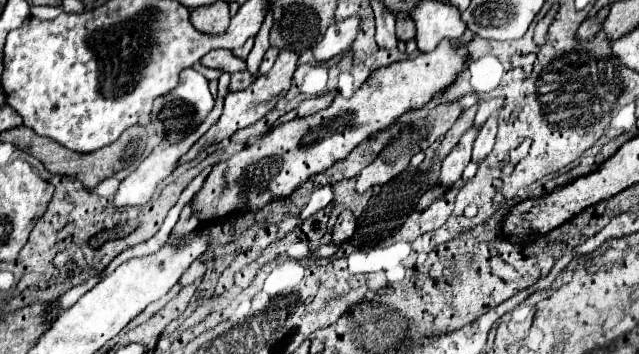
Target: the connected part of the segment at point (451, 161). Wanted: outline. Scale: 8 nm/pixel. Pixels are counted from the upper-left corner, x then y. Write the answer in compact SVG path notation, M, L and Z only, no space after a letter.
M472 126L470 130L466 130L466 134L460 138L460 142L452 148L452 152L444 158L442 162L442 170L440 170L440 184L446 186L448 182L456 182L462 178L462 172L464 168L468 166L470 162L470 154L472 154L472 142L476 140L476 134L480 132L480 126Z

